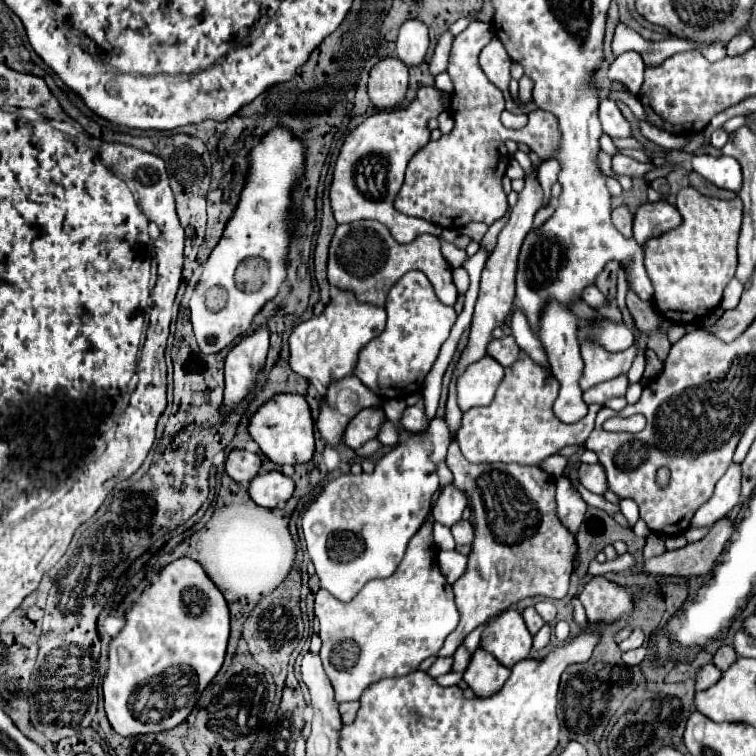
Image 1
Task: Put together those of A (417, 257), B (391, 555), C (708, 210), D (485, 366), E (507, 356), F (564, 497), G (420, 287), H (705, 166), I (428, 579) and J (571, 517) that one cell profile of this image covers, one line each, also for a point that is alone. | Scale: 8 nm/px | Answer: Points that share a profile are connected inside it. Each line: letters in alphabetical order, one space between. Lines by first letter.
A
B
C
D
E
F J
G
H
I

